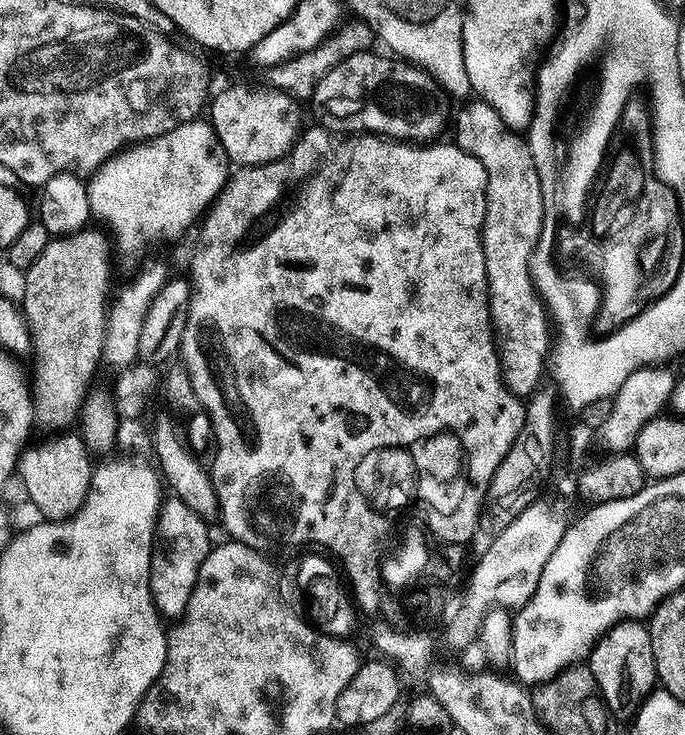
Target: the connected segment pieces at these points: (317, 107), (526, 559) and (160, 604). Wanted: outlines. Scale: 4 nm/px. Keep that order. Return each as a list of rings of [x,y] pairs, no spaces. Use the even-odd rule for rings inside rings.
[[[369,50],[366,52],[359,52],[354,54],[350,58],[346,58],[342,62],[338,62],[338,66],[334,66],[334,70],[330,70],[330,74],[326,74],[326,78],[322,78],[322,82],[318,82],[318,86],[314,90],[310,101],[310,107],[312,112],[317,116],[315,118],[321,128],[332,132],[348,132],[344,134],[375,134],[385,138],[391,138],[396,142],[432,142],[437,139],[436,136],[444,128],[444,123],[449,123],[450,112],[448,116],[448,102],[450,102],[450,96],[448,92],[441,87],[439,81],[435,79],[433,73],[425,71],[423,68],[417,66],[415,63],[407,63],[402,59],[396,58],[387,60],[384,56],[375,56],[375,51]]]
[[[535,502],[516,517],[506,530],[492,543],[490,550],[475,561],[476,569],[468,580],[464,601],[460,609],[453,611],[453,620],[446,624],[444,640],[455,650],[463,650],[477,643],[480,627],[492,608],[519,610],[534,594],[542,570],[554,554],[558,542],[564,536],[561,523],[543,502]]]
[[[169,495],[161,503],[156,516],[156,534],[152,545],[150,566],[150,594],[161,617],[179,618],[190,602],[190,594],[196,585],[198,570],[206,562],[206,554],[214,547],[214,540],[208,537],[209,525],[186,502]]]

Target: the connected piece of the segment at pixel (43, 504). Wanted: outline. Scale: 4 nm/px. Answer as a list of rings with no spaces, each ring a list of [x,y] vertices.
[[[79,435],[57,436],[60,437],[50,441],[49,444],[42,445],[41,448],[35,446],[25,448],[18,465],[18,480],[24,483],[24,492],[28,495],[29,502],[44,515],[41,517],[48,522],[72,520],[84,505],[94,471],[93,457],[84,447],[84,442]]]

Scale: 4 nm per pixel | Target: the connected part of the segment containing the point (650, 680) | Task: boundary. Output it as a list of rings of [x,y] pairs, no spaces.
[[[624,620],[615,624],[595,646],[586,661],[600,687],[600,695],[613,717],[635,717],[644,700],[657,687],[654,650],[650,646],[650,634],[647,627],[639,620]]]

